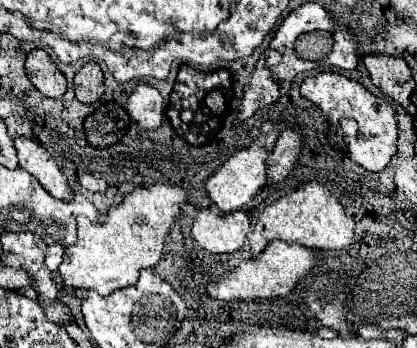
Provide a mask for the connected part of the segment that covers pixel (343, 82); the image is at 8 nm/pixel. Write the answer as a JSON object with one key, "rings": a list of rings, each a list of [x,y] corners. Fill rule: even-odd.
{"rings":[[[322,72],[314,78],[306,78],[300,86],[300,92],[302,92],[302,96],[306,96],[314,104],[318,104],[320,110],[326,112],[333,128],[337,127],[340,118],[354,118],[358,122],[358,128],[360,128],[358,134],[352,138],[348,138],[348,136],[342,138],[342,148],[354,162],[358,162],[360,166],[364,166],[370,172],[380,172],[386,168],[390,158],[396,154],[396,140],[398,140],[396,110],[390,102],[368,92],[360,82],[350,80],[336,72]]]}

